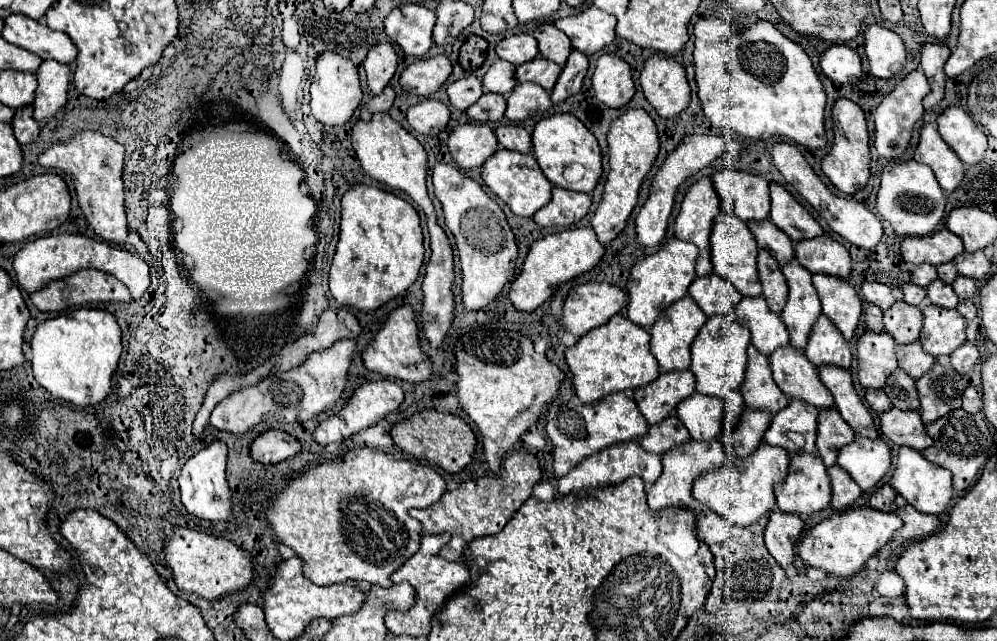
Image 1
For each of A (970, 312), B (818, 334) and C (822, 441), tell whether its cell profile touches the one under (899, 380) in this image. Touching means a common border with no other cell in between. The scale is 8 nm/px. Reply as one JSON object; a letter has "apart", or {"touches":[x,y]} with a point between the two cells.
{"A":"apart","B":"apart","C":"apart"}

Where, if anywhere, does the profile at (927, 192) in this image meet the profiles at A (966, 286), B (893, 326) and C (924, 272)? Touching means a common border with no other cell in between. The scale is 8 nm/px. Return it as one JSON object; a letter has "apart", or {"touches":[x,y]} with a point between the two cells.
{"A":"apart","B":"apart","C":"apart"}

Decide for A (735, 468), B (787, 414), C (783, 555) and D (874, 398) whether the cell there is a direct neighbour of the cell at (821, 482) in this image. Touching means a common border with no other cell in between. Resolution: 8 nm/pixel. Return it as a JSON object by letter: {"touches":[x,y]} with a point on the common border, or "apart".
{"A":{"touches":[780,481]},"B":{"touches":[804,452]},"C":{"touches":[789,513]},"D":"apart"}

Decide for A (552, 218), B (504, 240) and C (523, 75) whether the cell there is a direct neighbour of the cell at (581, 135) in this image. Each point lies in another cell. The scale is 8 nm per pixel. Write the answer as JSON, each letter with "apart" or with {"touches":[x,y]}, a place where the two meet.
{"A":{"touches":[571,189]},"B":"apart","C":"apart"}

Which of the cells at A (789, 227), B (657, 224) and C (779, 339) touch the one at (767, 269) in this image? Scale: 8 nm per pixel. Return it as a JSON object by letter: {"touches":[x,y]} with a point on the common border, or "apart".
{"A":"apart","B":"apart","C":{"touches":[768,305]}}

